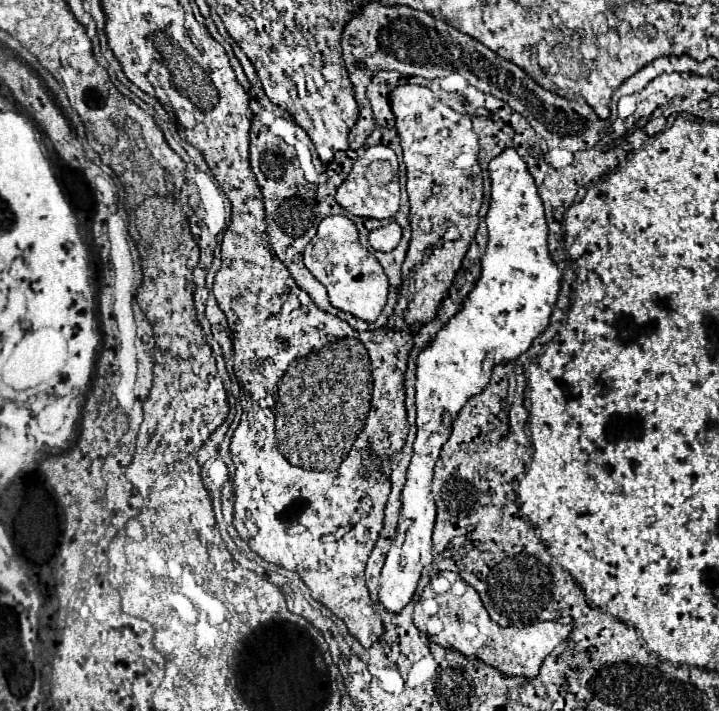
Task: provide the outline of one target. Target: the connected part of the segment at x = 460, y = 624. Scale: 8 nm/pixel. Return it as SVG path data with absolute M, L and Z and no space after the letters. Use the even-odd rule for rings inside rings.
M438 572L424 588L420 600L416 602L414 606L414 626L424 632L432 642L444 646L444 648L452 648L452 650L458 650L460 654L464 656L470 656L470 658L480 658L484 660L486 664L498 668L504 676L526 676L526 678L532 678L536 676L536 670L540 668L542 660L560 644L564 642L570 632L574 630L572 626L572 618L558 618L558 620L550 620L550 622L536 622L532 626L510 626L510 628L500 628L496 622L490 620L488 612L484 610L482 602L480 602L480 596L478 592L466 584L456 572ZM482 646L488 646L488 650L482 650Z

